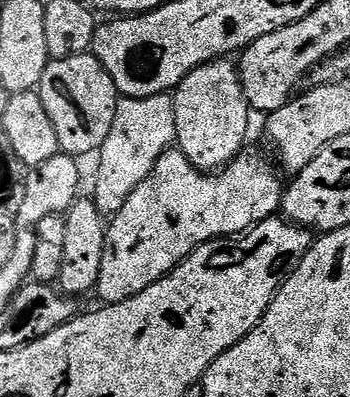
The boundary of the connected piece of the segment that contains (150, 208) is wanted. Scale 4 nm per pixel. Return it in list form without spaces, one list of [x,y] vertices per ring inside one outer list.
[[[172,148],[165,151],[161,156],[161,160],[157,160],[153,172],[149,172],[149,176],[145,176],[145,180],[141,184],[137,184],[137,188],[133,188],[133,196],[129,196],[129,200],[125,200],[123,207],[107,222],[107,243],[105,244],[105,256],[101,256],[101,272],[99,273],[99,284],[97,287],[97,294],[103,297],[102,301],[110,304],[137,296],[141,292],[145,292],[145,288],[149,288],[149,284],[157,284],[157,280],[161,280],[166,274],[177,269],[201,244],[212,242],[214,238],[229,238],[232,234],[240,234],[243,230],[248,230],[257,222],[276,217],[280,213],[283,204],[285,182],[284,179],[279,179],[280,171],[277,169],[276,163],[272,162],[266,162],[259,154],[244,152],[238,154],[228,166],[223,167],[218,172],[201,172],[198,167],[194,166],[184,156],[182,150]]]

